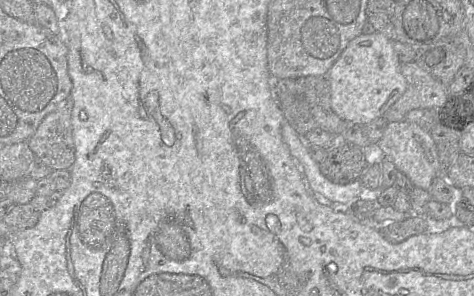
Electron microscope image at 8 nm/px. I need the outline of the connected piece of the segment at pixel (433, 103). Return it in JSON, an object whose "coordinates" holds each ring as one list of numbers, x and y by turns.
{"coordinates":[[415,62,401,63,401,72,406,79,407,89,384,113,383,117,388,123,405,120,407,113,414,109,439,109,449,99,447,86,444,86]]}

